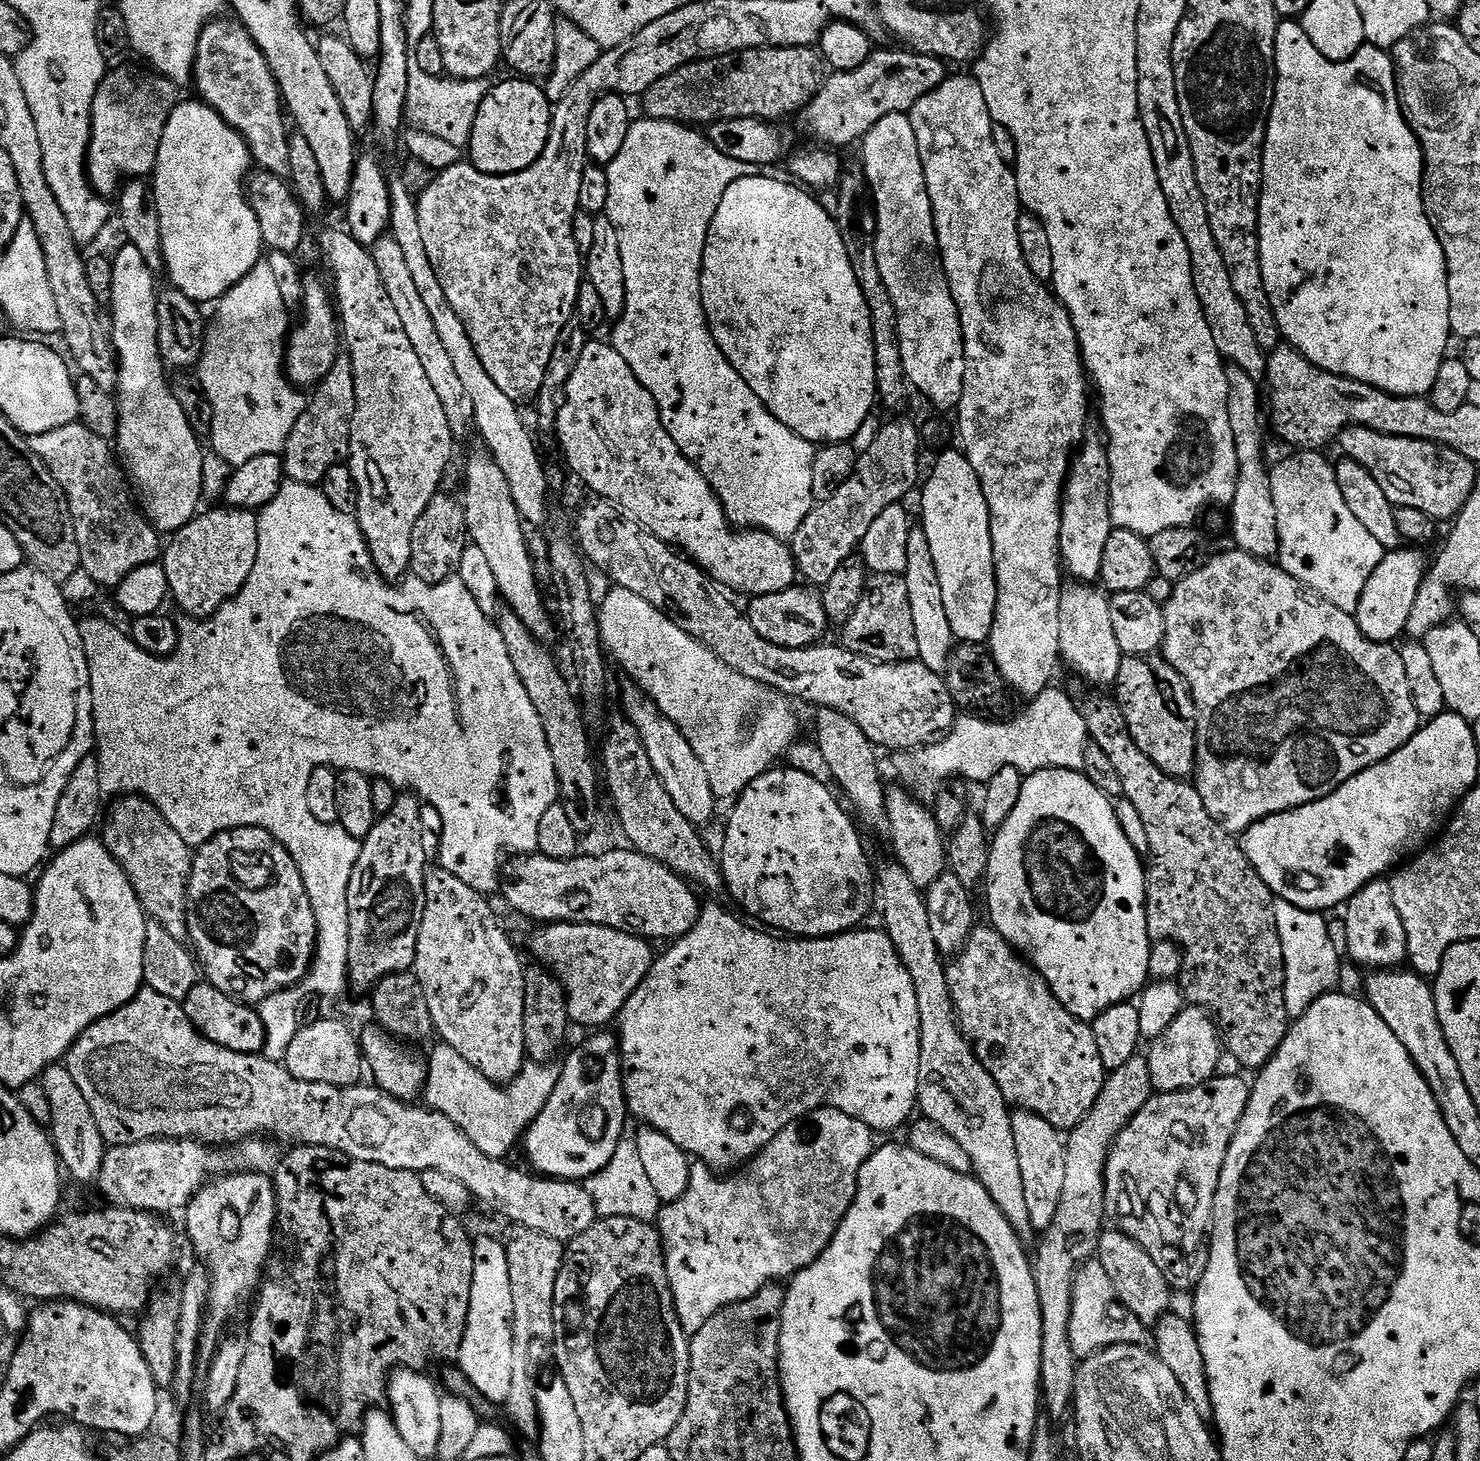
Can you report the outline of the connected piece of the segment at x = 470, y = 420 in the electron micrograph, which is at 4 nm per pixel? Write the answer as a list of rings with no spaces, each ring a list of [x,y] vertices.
[[[383,238],[378,240],[371,249],[372,257],[380,271],[382,282],[394,302],[394,308],[398,310],[398,318],[402,318],[402,326],[406,326],[406,338],[410,338],[410,346],[418,353],[422,366],[426,369],[426,376],[430,378],[438,398],[442,401],[443,409],[446,410],[446,420],[450,422],[450,428],[454,434],[473,430],[476,424],[476,407],[466,391],[466,385],[462,378],[458,378],[454,370],[454,361],[442,342],[441,335],[434,324],[434,318],[426,310],[426,302],[422,300],[422,293],[418,288],[418,282],[410,270],[410,262],[404,253],[404,247],[395,238]]]

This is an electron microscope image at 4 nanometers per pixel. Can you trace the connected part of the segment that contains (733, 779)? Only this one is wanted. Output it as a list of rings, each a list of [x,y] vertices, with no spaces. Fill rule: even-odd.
[[[613,587],[611,591],[605,600],[603,597],[598,608],[605,647],[616,652],[621,666],[637,680],[633,681],[659,705],[661,715],[682,730],[684,737],[694,746],[694,754],[702,758],[706,770],[722,792],[724,787],[726,795],[735,797],[750,787],[759,776],[777,767],[783,761],[780,759],[791,750],[800,732],[800,720],[792,709],[793,701],[781,692],[734,671],[703,642],[675,624],[667,612],[659,612],[650,606],[646,598],[638,598],[638,594],[630,594],[630,590],[625,588]],[[751,716],[756,716],[756,728],[744,728]]]

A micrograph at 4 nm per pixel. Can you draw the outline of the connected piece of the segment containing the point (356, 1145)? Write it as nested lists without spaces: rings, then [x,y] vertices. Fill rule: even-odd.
[[[147,986],[141,988],[139,994],[129,1004],[122,1006],[118,1010],[114,1010],[106,1018],[102,1018],[88,1027],[72,1043],[71,1048],[68,1049],[66,1066],[70,1070],[74,1082],[78,1082],[78,1090],[82,1090],[82,1098],[86,1098],[86,1102],[90,1102],[90,1111],[94,1113],[94,1122],[98,1122],[98,1130],[102,1130],[102,1138],[105,1145],[108,1146],[137,1144],[138,1142],[146,1142],[147,1140],[199,1140],[200,1143],[209,1146],[231,1146],[239,1144],[242,1140],[250,1140],[263,1134],[265,1137],[275,1138],[277,1141],[289,1140],[289,1145],[292,1146],[315,1146],[318,1148],[338,1150],[350,1158],[358,1158],[362,1162],[374,1162],[382,1166],[390,1166],[394,1170],[410,1170],[411,1172],[419,1173],[426,1170],[440,1170],[442,1174],[450,1174],[451,1177],[458,1178],[459,1182],[470,1190],[473,1199],[476,1199],[479,1203],[482,1201],[496,1213],[507,1216],[513,1225],[538,1230],[539,1233],[546,1234],[547,1237],[554,1238],[555,1241],[563,1244],[570,1244],[574,1238],[580,1237],[586,1230],[596,1224],[598,1219],[596,1203],[590,1197],[585,1185],[577,1181],[563,1181],[554,1180],[551,1177],[541,1177],[527,1171],[524,1173],[520,1169],[508,1164],[510,1162],[505,1159],[485,1155],[444,1114],[426,1106],[422,1106],[422,1109],[420,1109],[416,1107],[418,1106],[416,1104],[398,1100],[390,1094],[383,1092],[381,1088],[375,1086],[369,1086],[369,1088],[364,1088],[365,1086],[339,1088],[338,1086],[326,1086],[322,1082],[302,1082],[298,1078],[294,1078],[294,1074],[290,1074],[283,1063],[270,1060],[263,1054],[251,1056],[250,1054],[242,1054],[234,1050],[226,1050],[222,1046],[218,1046],[214,1042],[207,1040],[193,1026],[181,1001],[166,998],[166,994],[158,994],[158,990]]]

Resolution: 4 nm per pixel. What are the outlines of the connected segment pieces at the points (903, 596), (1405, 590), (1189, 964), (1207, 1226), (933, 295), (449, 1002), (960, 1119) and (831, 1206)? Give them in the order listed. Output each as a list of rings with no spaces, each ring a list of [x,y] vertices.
[[[886,576],[876,581],[869,587],[863,602],[854,610],[848,623],[843,625],[843,647],[849,648],[854,654],[862,654],[866,658],[876,660],[880,664],[904,664],[908,660],[919,661],[920,650],[918,648],[918,634],[914,628],[914,614],[910,604],[910,590],[907,579],[900,576]]]
[[[1403,546],[1396,551],[1385,551],[1384,560],[1378,570],[1370,574],[1370,582],[1366,582],[1366,590],[1362,594],[1360,604],[1354,610],[1364,636],[1379,644],[1392,644],[1401,639],[1400,635],[1403,637],[1407,633],[1410,610],[1414,610],[1414,602],[1425,582],[1423,575],[1411,576],[1408,573],[1408,567],[1416,556],[1415,550],[1415,547]]]
[[[1088,696],[1079,701],[1078,707],[1084,720],[1088,723],[1088,731],[1095,743],[1109,755],[1113,763],[1113,770],[1121,776],[1124,783],[1123,795],[1137,808],[1137,812],[1144,819],[1145,826],[1150,832],[1149,842],[1151,844],[1150,856],[1156,859],[1158,867],[1164,871],[1164,881],[1161,884],[1153,883],[1148,889],[1148,932],[1153,941],[1172,941],[1183,949],[1184,969],[1182,973],[1183,983],[1186,985],[1186,996],[1193,1005],[1207,1008],[1218,1021],[1222,1029],[1222,1040],[1227,1051],[1233,1052],[1241,1060],[1243,1067],[1250,1070],[1259,1070],[1272,1059],[1272,1055],[1280,1049],[1282,1042],[1288,1037],[1289,1014],[1284,1007],[1284,951],[1282,950],[1282,938],[1278,934],[1278,922],[1276,921],[1277,897],[1266,886],[1266,882],[1258,874],[1255,866],[1248,861],[1248,855],[1244,853],[1241,841],[1233,833],[1227,832],[1223,824],[1219,824],[1206,810],[1204,799],[1200,792],[1187,779],[1166,775],[1157,764],[1144,752],[1144,749],[1136,745],[1136,740],[1129,734],[1124,723],[1122,708],[1108,696]]]
[[[1217,1075],[1208,1083],[1185,1092],[1161,1092],[1153,1095],[1116,1140],[1116,1145],[1108,1156],[1108,1203],[1111,1211],[1120,1215],[1119,1227],[1132,1234],[1137,1231],[1136,1224],[1144,1224],[1140,1228],[1141,1233],[1139,1232],[1141,1237],[1156,1235],[1160,1244],[1149,1243],[1148,1253],[1150,1258],[1154,1258],[1158,1270],[1162,1270],[1171,1287],[1176,1290],[1195,1289],[1208,1267],[1208,1254],[1202,1249],[1210,1236],[1212,1217],[1216,1211],[1216,1191],[1228,1147],[1248,1105],[1250,1084],[1244,1079],[1243,1075]]]
[[[899,112],[882,118],[882,122],[878,122],[864,136],[863,148],[863,175],[871,185],[870,195],[876,210],[878,270],[882,270],[886,290],[890,290],[890,298],[896,307],[896,330],[900,333],[900,357],[904,362],[904,375],[909,385],[915,391],[917,388],[934,407],[944,412],[951,408],[952,411],[959,409],[970,375],[968,355],[964,349],[964,327],[952,293],[952,283],[944,269],[944,254],[940,251],[940,236],[936,233],[936,215],[911,115]]]
[[[443,870],[429,871],[428,881],[426,882],[426,902],[428,905],[422,914],[414,975],[426,994],[426,1006],[430,1006],[433,1026],[438,1036],[441,1036],[439,1039],[453,1047],[462,1057],[466,1058],[467,1062],[474,1066],[475,1070],[480,1071],[486,1078],[493,1080],[496,1084],[507,1086],[522,1072],[526,1063],[524,1050],[524,970],[526,964],[525,961],[520,961],[520,956],[516,953],[516,948],[512,945],[507,930],[500,925],[500,920],[496,917],[495,910],[488,905],[488,900],[489,897],[485,893],[474,891],[470,886],[466,886],[466,882],[462,882],[462,878],[454,878],[454,874]]]
[[[889,862],[878,872],[878,896],[882,904],[884,900],[883,927],[894,942],[918,994],[922,1022],[919,1111],[940,1124],[946,1134],[958,1138],[966,1154],[970,1154],[975,1179],[984,1185],[1016,1235],[1027,1238],[1033,1235],[1034,1229],[1030,1210],[1026,1208],[1026,1190],[1022,1188],[1022,1166],[1018,1166],[1010,1105],[998,1082],[994,1082],[986,1066],[982,1066],[976,1049],[958,1023],[956,1002],[948,985],[946,960],[934,940],[934,929],[930,926],[932,915],[925,893],[902,865]]]
[[[819,1108],[817,1112],[810,1113],[803,1120],[797,1120],[795,1124],[786,1126],[786,1130],[782,1130],[776,1135],[753,1160],[749,1160],[735,1174],[725,1176],[717,1174],[703,1162],[691,1165],[692,1174],[688,1193],[675,1200],[673,1204],[664,1204],[658,1217],[660,1239],[664,1241],[664,1260],[668,1264],[668,1277],[672,1283],[678,1318],[682,1322],[685,1332],[691,1334],[702,1330],[702,1326],[706,1326],[706,1322],[710,1322],[710,1318],[714,1318],[714,1314],[718,1314],[718,1310],[758,1294],[767,1284],[787,1281],[797,1272],[806,1270],[825,1252],[854,1202],[858,1174],[865,1162],[872,1157],[874,1151],[872,1139],[874,1139],[873,1130],[870,1126],[866,1126],[866,1122],[862,1122],[858,1118],[850,1118],[850,1114],[842,1114],[836,1108]]]

